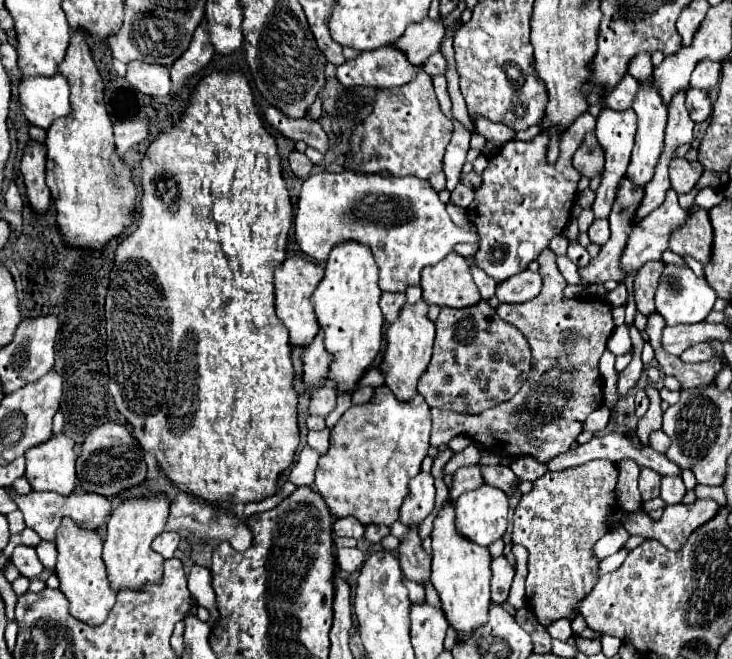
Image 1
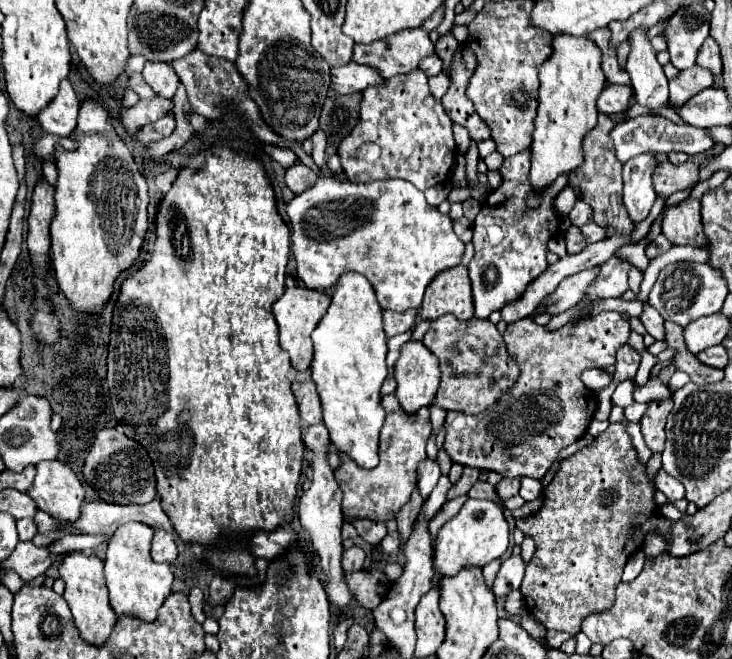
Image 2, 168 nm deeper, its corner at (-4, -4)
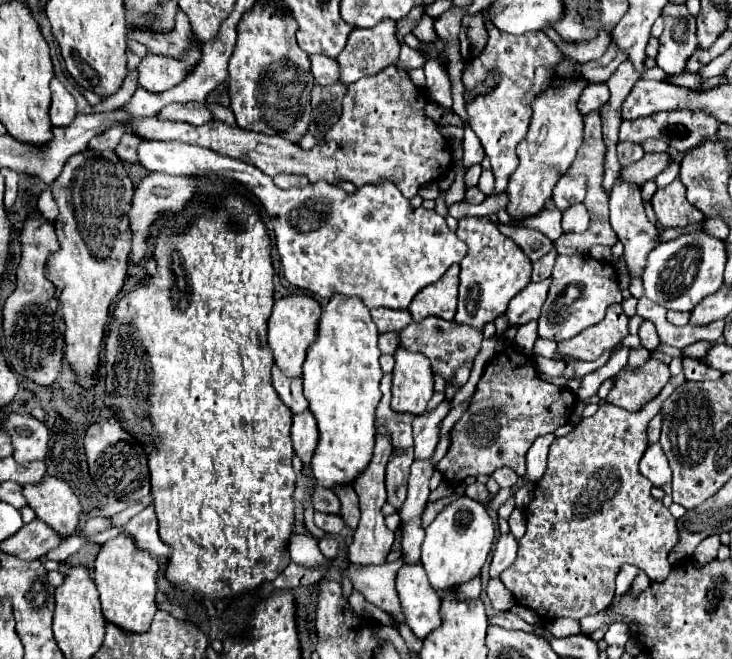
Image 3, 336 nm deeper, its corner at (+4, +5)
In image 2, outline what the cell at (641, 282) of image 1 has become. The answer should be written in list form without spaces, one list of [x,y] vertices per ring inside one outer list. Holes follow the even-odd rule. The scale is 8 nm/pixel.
[[[644,301],[644,311],[640,315],[640,321],[644,323],[646,331],[656,339],[662,341],[664,339],[664,319],[660,317],[660,313],[650,305],[650,301]]]

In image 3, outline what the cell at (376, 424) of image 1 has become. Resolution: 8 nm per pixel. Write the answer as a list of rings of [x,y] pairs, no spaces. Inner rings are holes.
[[[384,374],[380,380],[382,400],[376,408],[376,424],[384,426],[392,434],[394,448],[408,448],[412,446],[412,420],[410,414],[400,414],[390,408],[390,378],[392,374]]]

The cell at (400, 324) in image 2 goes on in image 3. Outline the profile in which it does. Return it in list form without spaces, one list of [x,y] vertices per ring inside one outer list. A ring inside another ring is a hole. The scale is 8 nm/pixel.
[[[372,308],[370,310],[374,324],[378,326],[378,332],[396,332],[402,330],[412,322],[412,316],[408,310],[388,310],[388,308]]]

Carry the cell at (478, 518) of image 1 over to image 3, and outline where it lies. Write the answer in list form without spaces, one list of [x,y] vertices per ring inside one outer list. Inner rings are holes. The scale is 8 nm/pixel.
[[[462,496],[448,504],[434,522],[426,528],[426,538],[422,542],[422,566],[428,572],[428,580],[436,592],[454,590],[460,584],[476,578],[484,566],[488,552],[494,542],[494,524],[482,504]]]

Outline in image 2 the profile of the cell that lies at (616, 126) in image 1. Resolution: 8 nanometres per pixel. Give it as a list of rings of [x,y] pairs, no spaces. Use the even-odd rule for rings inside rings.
[[[642,115],[634,119],[626,119],[622,123],[616,123],[616,127],[610,133],[616,149],[616,157],[620,163],[626,163],[628,159],[644,153],[644,151],[658,151],[658,153],[670,153],[670,151],[684,151],[688,155],[706,153],[714,141],[704,133],[700,127],[692,125],[676,125],[666,117],[654,117],[654,115]]]

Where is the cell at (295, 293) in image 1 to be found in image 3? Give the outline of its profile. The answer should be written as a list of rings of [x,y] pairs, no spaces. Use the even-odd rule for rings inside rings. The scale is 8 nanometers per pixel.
[[[294,294],[294,296],[284,296],[276,300],[272,316],[268,320],[268,344],[274,354],[276,366],[288,376],[288,378],[300,378],[302,376],[302,364],[306,358],[306,350],[310,344],[314,344],[318,336],[318,322],[320,322],[322,308],[320,304],[306,294]]]

